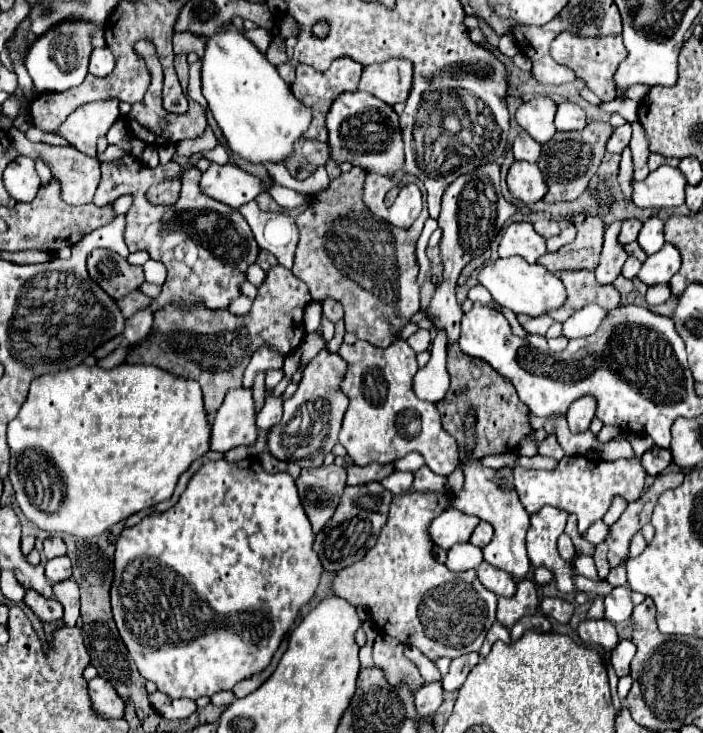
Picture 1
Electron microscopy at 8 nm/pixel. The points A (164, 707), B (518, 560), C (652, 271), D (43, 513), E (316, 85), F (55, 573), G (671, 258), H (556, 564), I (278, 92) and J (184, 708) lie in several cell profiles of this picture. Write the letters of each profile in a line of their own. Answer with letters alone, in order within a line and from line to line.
A J
B
C G
D
E
F
H
I

